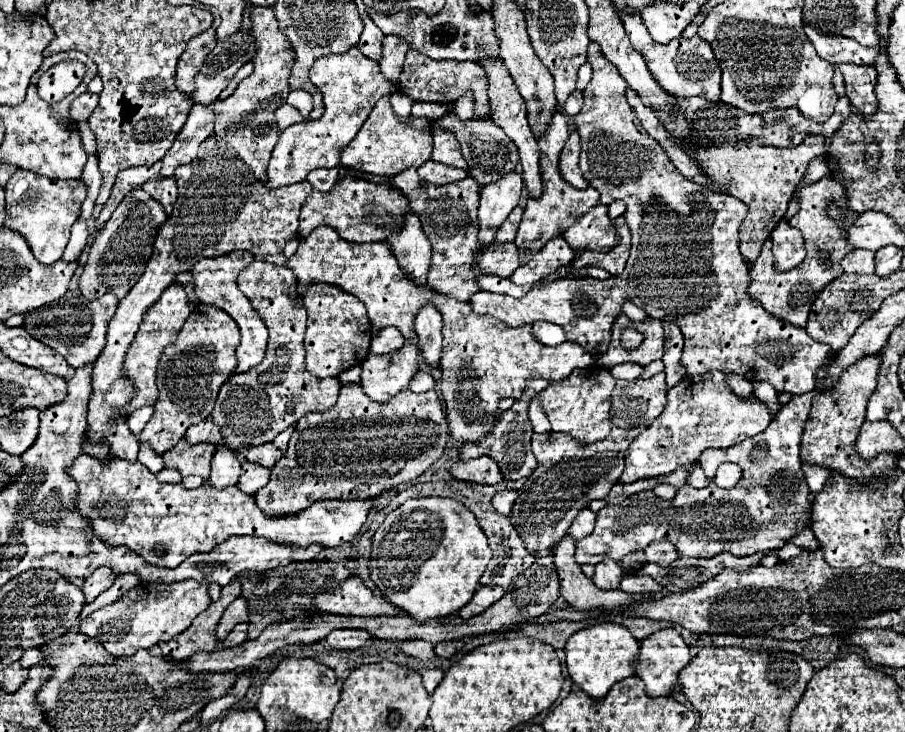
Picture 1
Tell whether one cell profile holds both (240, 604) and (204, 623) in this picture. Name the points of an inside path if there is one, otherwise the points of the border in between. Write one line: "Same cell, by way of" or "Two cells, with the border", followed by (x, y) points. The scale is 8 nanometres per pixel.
Two cells, with the border (217, 640), (217, 624), (223, 612), (225, 612), (227, 606), (233, 600), (236, 600), (241, 595)

